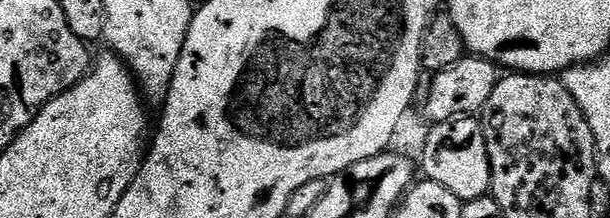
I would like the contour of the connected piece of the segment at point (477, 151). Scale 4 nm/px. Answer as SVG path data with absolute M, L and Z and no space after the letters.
M463 116L460 118L453 118L447 122L435 122L429 127L431 130L426 134L426 143L422 146L422 166L420 162L420 170L422 170L429 181L435 182L436 184L444 184L444 188L448 188L448 192L452 192L452 196L456 196L462 202L471 202L477 198L485 198L490 193L490 161L488 160L488 148L484 144L484 132L482 131L482 123L477 117L474 116Z

